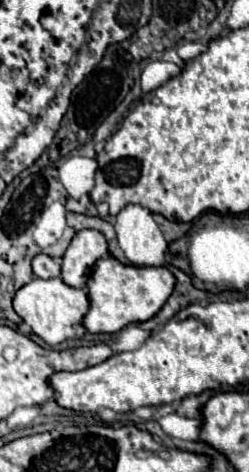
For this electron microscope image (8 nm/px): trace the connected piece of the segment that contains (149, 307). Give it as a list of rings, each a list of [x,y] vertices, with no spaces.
[[[113,256],[99,258],[87,282],[89,312],[83,318],[83,326],[87,332],[119,332],[131,322],[149,320],[161,310],[173,286],[175,276],[165,266],[131,266],[121,264]]]

